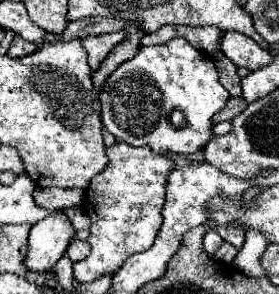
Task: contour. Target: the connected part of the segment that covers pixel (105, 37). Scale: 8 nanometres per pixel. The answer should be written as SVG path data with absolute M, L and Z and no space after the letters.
M121 30L121 32L115 32L115 34L101 34L101 36L87 36L87 38L83 38L81 44L83 44L83 48L89 54L89 66L91 66L91 70L97 70L99 64L107 58L107 54L119 42L125 40L125 36L127 36L127 32Z

